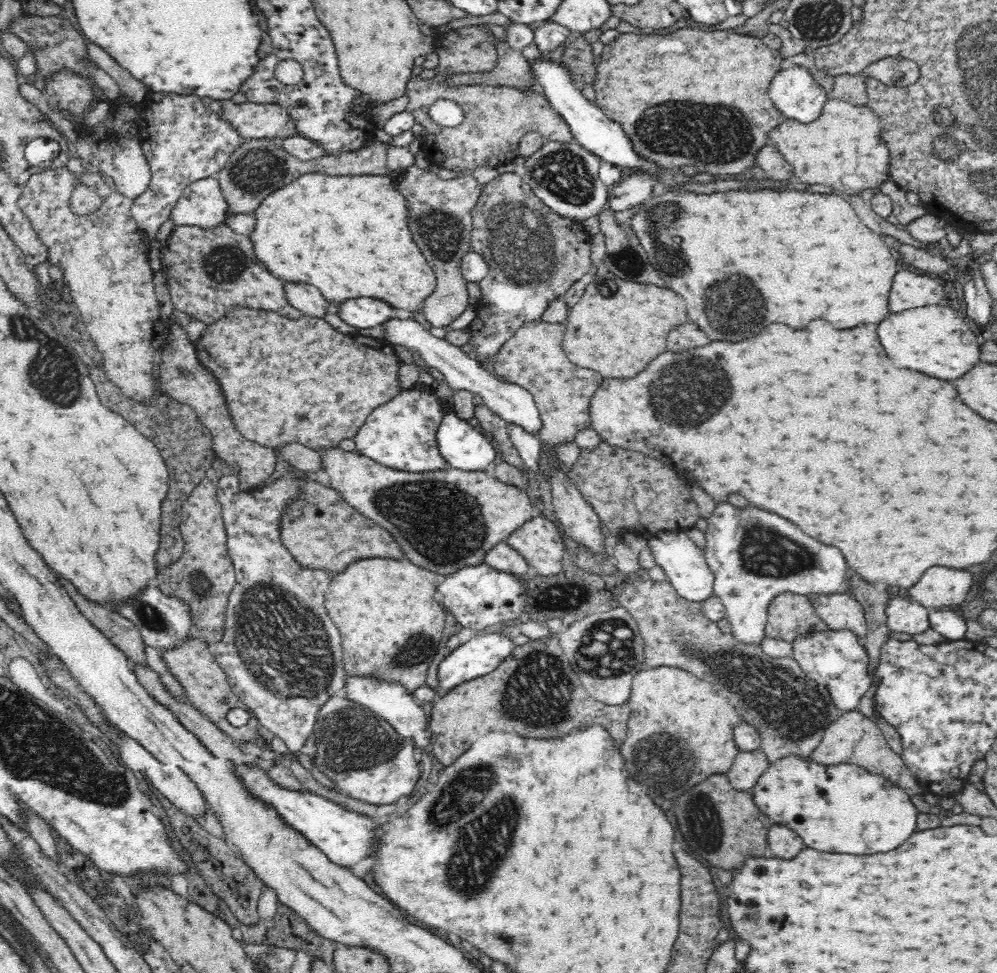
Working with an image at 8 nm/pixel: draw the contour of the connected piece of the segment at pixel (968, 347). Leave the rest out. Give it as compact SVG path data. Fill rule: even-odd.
M938 304L888 314L878 324L878 336L890 360L900 368L912 368L942 380L956 380L980 362L980 342L966 320L951 307Z

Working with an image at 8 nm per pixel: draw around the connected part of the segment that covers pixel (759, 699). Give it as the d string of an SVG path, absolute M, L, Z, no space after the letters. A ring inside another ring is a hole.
M648 575L636 578L636 581L628 578L621 587L619 599L621 606L632 614L640 627L646 666L674 666L712 682L720 694L730 698L742 720L757 730L761 737L760 750L768 761L782 758L784 754L809 756L820 743L828 725L844 713L836 708L827 686L810 678L793 656L770 656L762 650L760 643L741 642L732 632L726 634L717 622L704 614L700 602L680 597L668 579L653 580Z

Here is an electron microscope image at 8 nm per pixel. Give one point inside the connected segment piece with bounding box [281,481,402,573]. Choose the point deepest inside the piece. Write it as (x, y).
(322, 530)

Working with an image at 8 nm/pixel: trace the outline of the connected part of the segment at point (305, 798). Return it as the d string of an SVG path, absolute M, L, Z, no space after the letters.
M238 767L238 774L243 778L246 786L254 793L258 794L266 802L271 802L272 806L291 824L296 830L306 835L312 844L315 844L324 854L338 864L338 866L349 869L350 866L358 864L360 860L377 856L379 848L383 843L383 826L374 822L372 818L347 810L338 803L334 803L320 795L310 792L294 793L276 787L274 782L262 769L248 769L248 767Z

